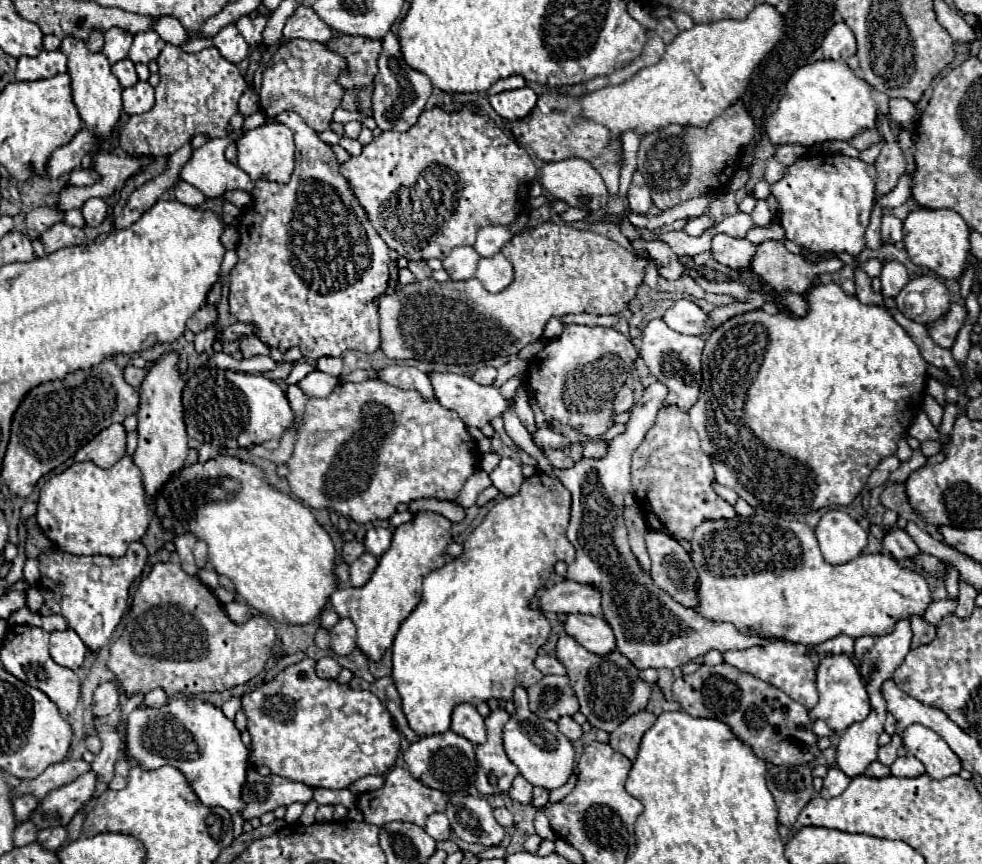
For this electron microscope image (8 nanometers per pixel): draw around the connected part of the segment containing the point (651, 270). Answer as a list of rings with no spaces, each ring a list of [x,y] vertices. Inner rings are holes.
[[[643,253],[641,255],[645,261],[647,261],[647,265],[645,265],[645,283],[649,285],[649,287],[655,287],[655,283],[657,283],[657,277],[659,277],[659,273],[657,273],[657,267],[653,265],[653,261],[649,259],[649,255],[647,253]]]

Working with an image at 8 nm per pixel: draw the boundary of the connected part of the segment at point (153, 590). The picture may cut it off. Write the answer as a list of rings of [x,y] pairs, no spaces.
[[[157,563],[141,581],[133,597],[131,619],[123,635],[111,645],[109,669],[117,675],[117,681],[127,691],[127,695],[139,691],[149,693],[155,687],[163,687],[169,697],[175,693],[197,695],[205,691],[225,691],[235,685],[243,685],[259,675],[267,659],[273,655],[275,641],[275,629],[263,615],[251,617],[247,623],[237,625],[227,617],[225,607],[215,597],[215,593],[197,577],[187,575],[175,563]]]

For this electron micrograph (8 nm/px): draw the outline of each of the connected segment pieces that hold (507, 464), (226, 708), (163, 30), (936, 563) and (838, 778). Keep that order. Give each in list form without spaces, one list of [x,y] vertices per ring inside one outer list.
[[[501,457],[499,465],[491,473],[491,481],[499,489],[499,493],[503,493],[507,497],[515,495],[523,483],[521,465],[517,461],[513,461],[511,457]]]
[[[232,697],[224,703],[221,709],[227,718],[234,721],[237,711],[241,709],[241,698]]]
[[[161,17],[155,23],[153,29],[161,35],[163,41],[167,41],[171,45],[183,45],[183,43],[187,43],[191,39],[189,33],[185,31],[185,27],[181,23],[177,23],[177,19],[173,19],[173,17]]]
[[[919,553],[919,555],[913,557],[913,561],[915,561],[919,567],[923,567],[923,571],[933,573],[935,577],[945,577],[945,565],[943,565],[937,557],[927,555],[927,553]]]
[[[829,769],[829,773],[823,777],[823,787],[821,787],[819,795],[821,795],[823,799],[837,797],[837,795],[841,795],[841,793],[847,789],[849,781],[851,781],[851,779],[849,779],[843,771],[839,771],[839,769]]]

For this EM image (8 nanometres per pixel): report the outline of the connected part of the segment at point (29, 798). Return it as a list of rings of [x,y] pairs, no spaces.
[[[25,795],[25,797],[17,797],[13,801],[13,813],[15,813],[15,819],[17,821],[25,821],[29,819],[31,811],[37,807],[37,799],[33,799],[33,795]]]

